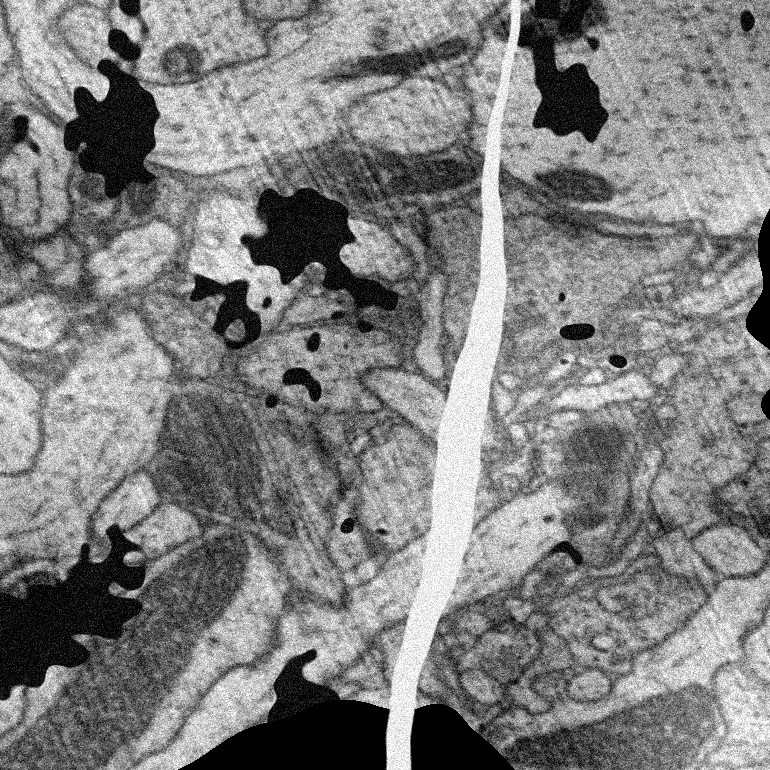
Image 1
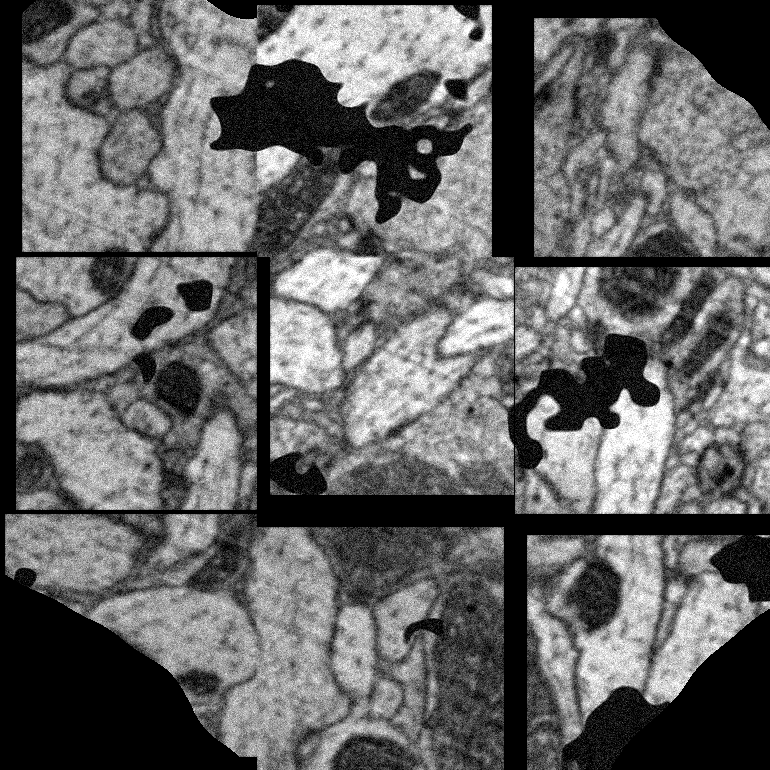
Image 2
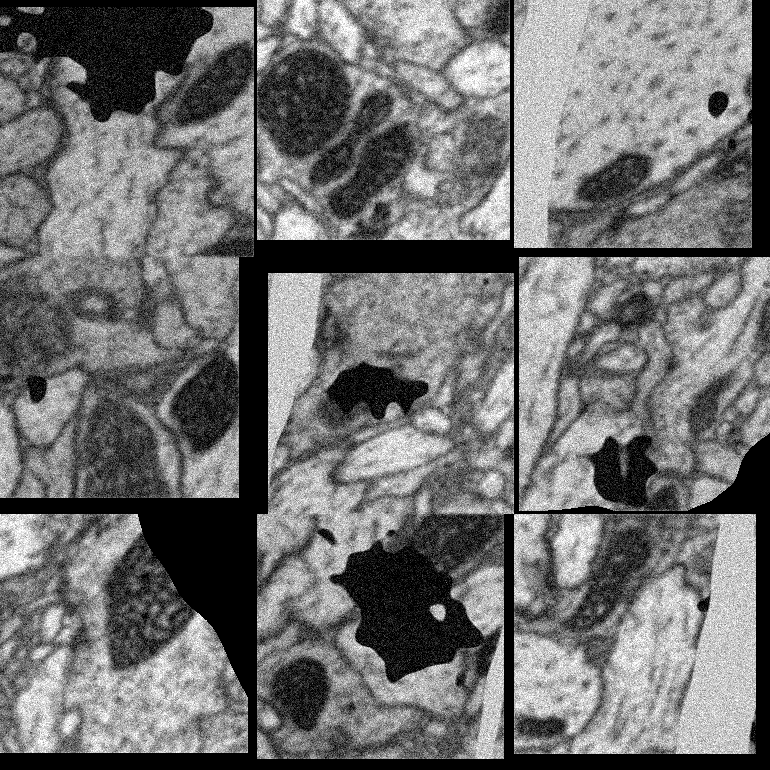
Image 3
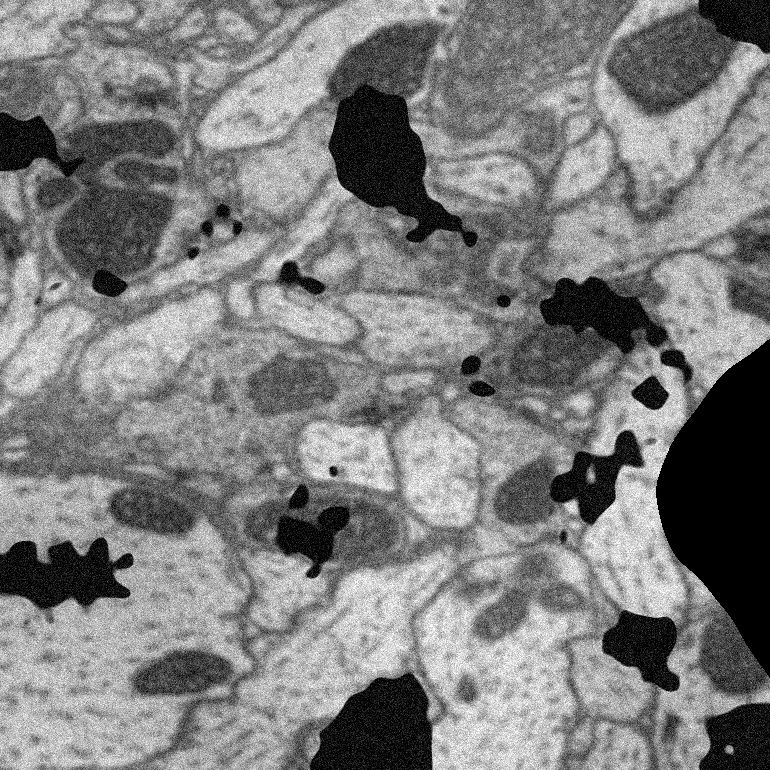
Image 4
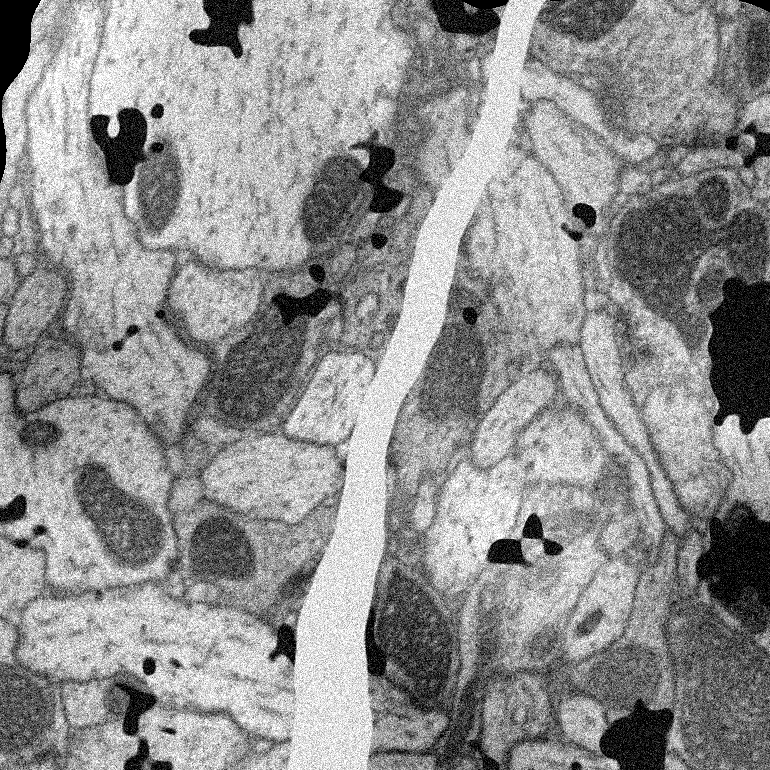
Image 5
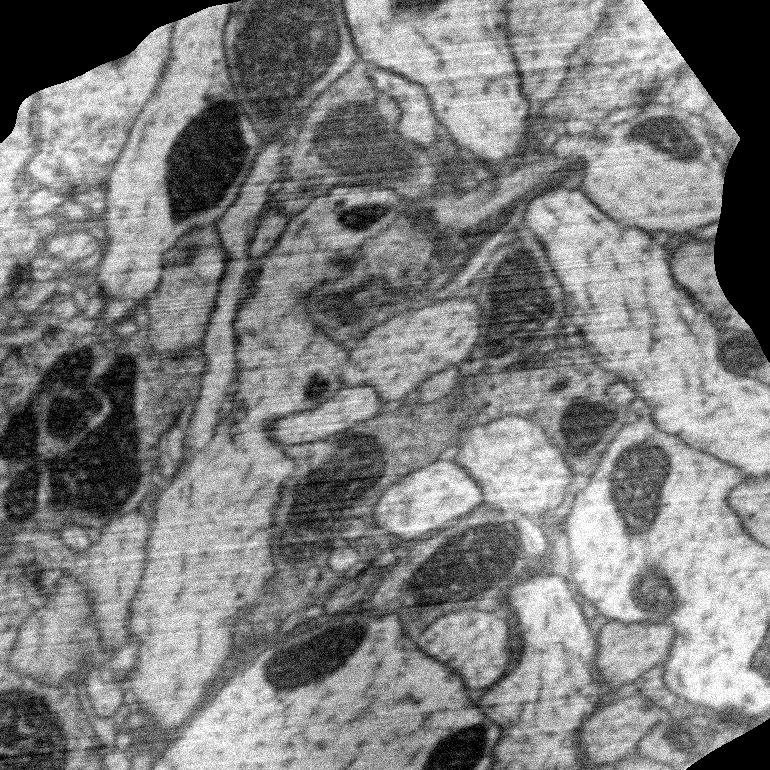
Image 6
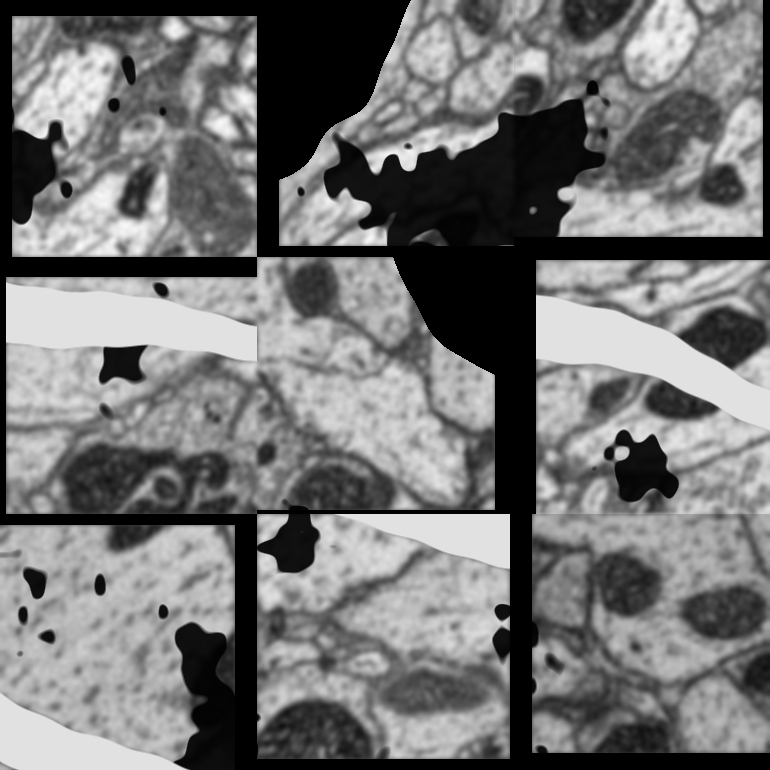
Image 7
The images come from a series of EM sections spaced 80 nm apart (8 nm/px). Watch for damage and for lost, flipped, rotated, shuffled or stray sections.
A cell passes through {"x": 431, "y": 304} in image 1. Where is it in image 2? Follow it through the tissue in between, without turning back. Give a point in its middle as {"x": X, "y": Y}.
{"x": 501, "y": 288}

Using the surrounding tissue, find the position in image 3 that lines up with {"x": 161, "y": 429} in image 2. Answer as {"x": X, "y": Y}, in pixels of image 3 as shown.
{"x": 277, "y": 725}

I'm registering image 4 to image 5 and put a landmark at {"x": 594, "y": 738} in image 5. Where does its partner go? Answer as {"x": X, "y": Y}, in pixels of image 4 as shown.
{"x": 603, "y": 150}

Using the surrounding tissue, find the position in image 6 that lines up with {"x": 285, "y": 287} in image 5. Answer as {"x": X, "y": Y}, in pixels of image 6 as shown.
{"x": 397, "y": 622}

